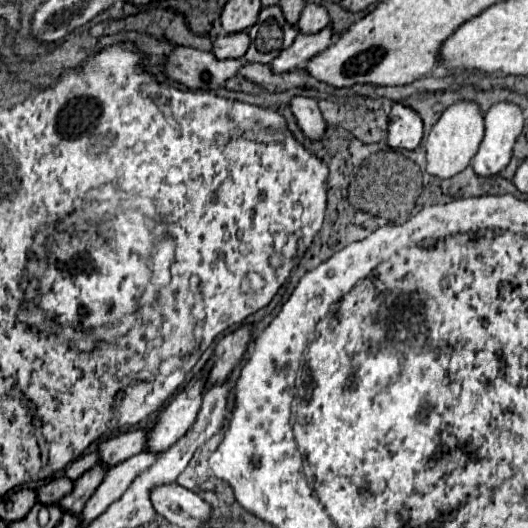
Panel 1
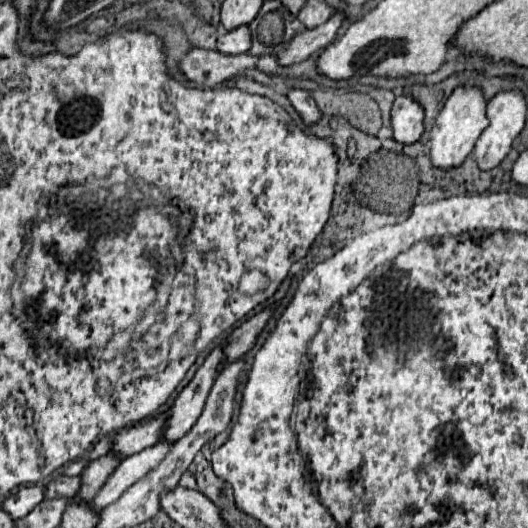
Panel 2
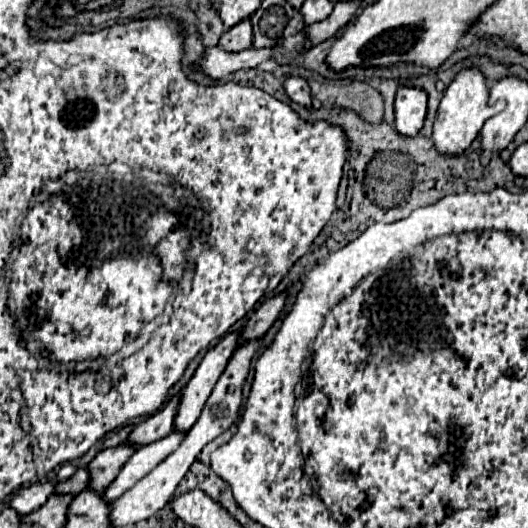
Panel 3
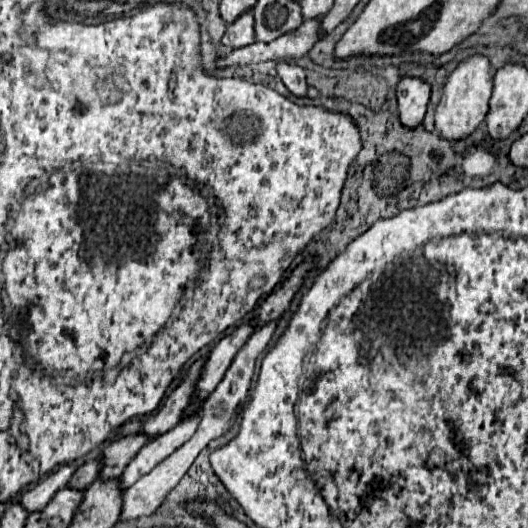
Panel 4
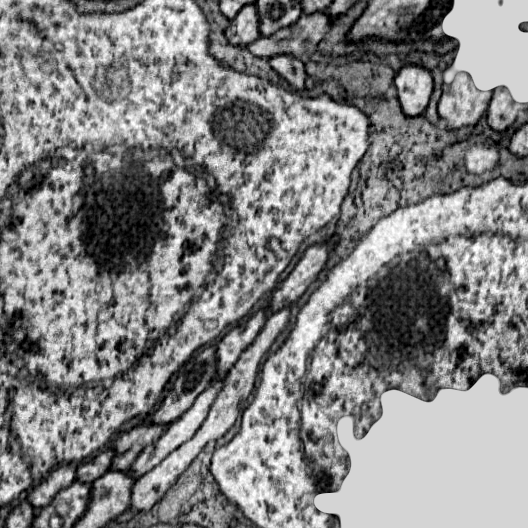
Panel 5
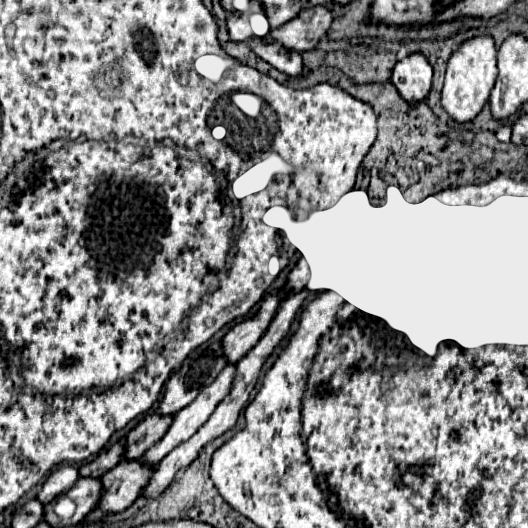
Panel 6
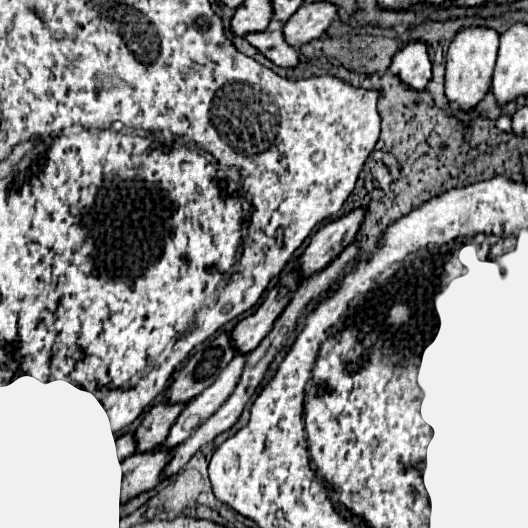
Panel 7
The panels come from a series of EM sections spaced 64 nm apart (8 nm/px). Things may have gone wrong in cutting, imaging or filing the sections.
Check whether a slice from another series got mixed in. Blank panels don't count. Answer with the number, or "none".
none

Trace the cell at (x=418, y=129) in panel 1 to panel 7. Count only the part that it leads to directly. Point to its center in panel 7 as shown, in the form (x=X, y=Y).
(x=412, y=63)

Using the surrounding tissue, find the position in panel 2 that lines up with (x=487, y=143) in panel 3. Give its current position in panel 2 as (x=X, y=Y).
(x=487, y=143)

